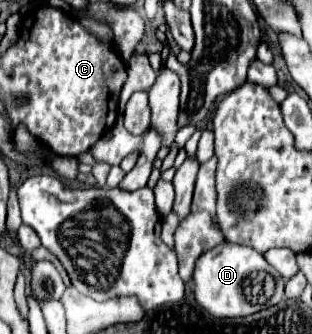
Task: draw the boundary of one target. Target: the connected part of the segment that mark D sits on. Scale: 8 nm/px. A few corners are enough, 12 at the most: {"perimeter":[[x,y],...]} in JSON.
{"perimeter":[[224,242],[194,266],[214,318],[274,306],[286,280],[250,246]]}

